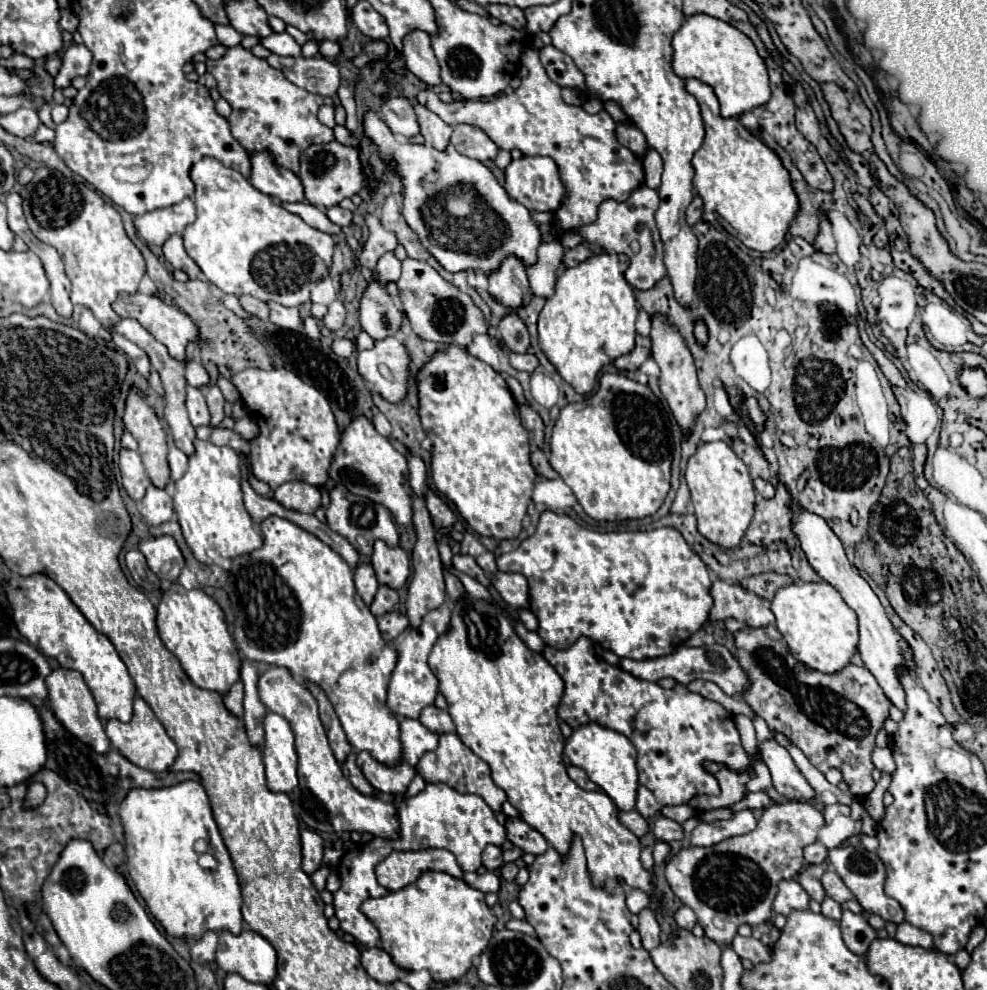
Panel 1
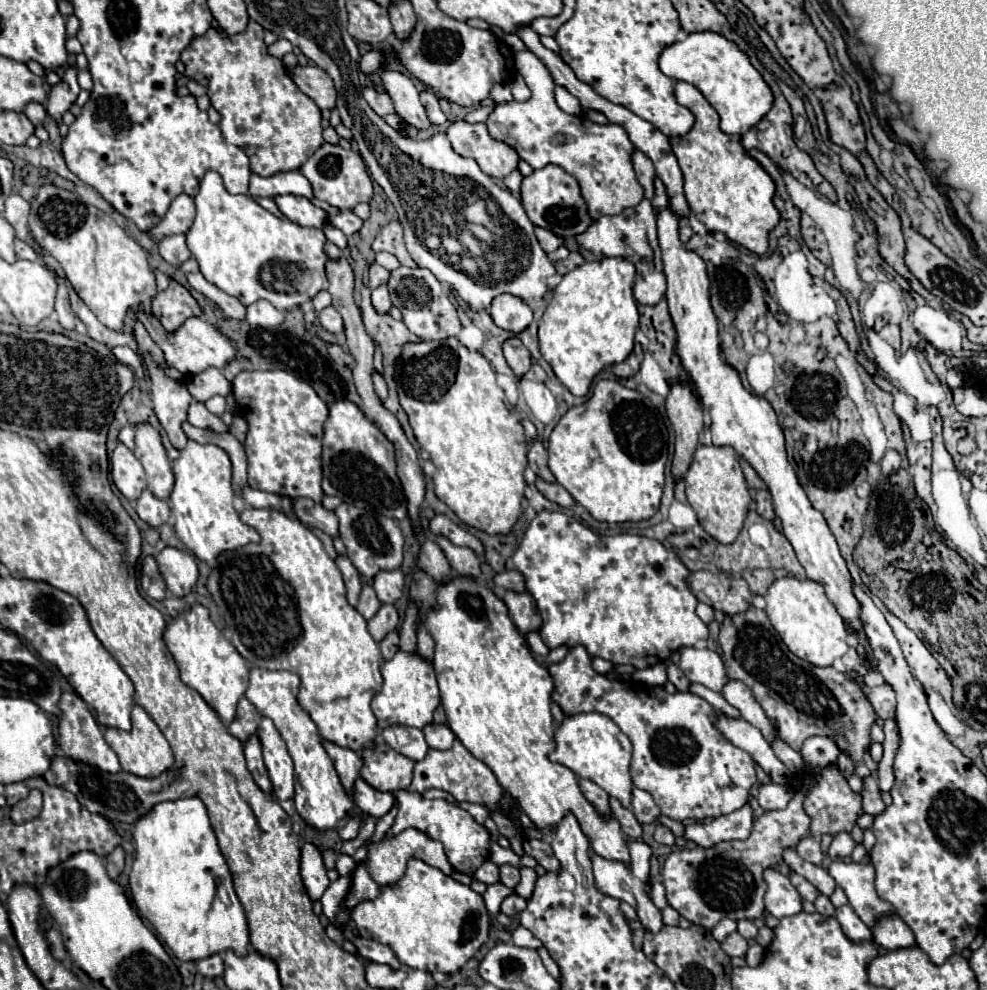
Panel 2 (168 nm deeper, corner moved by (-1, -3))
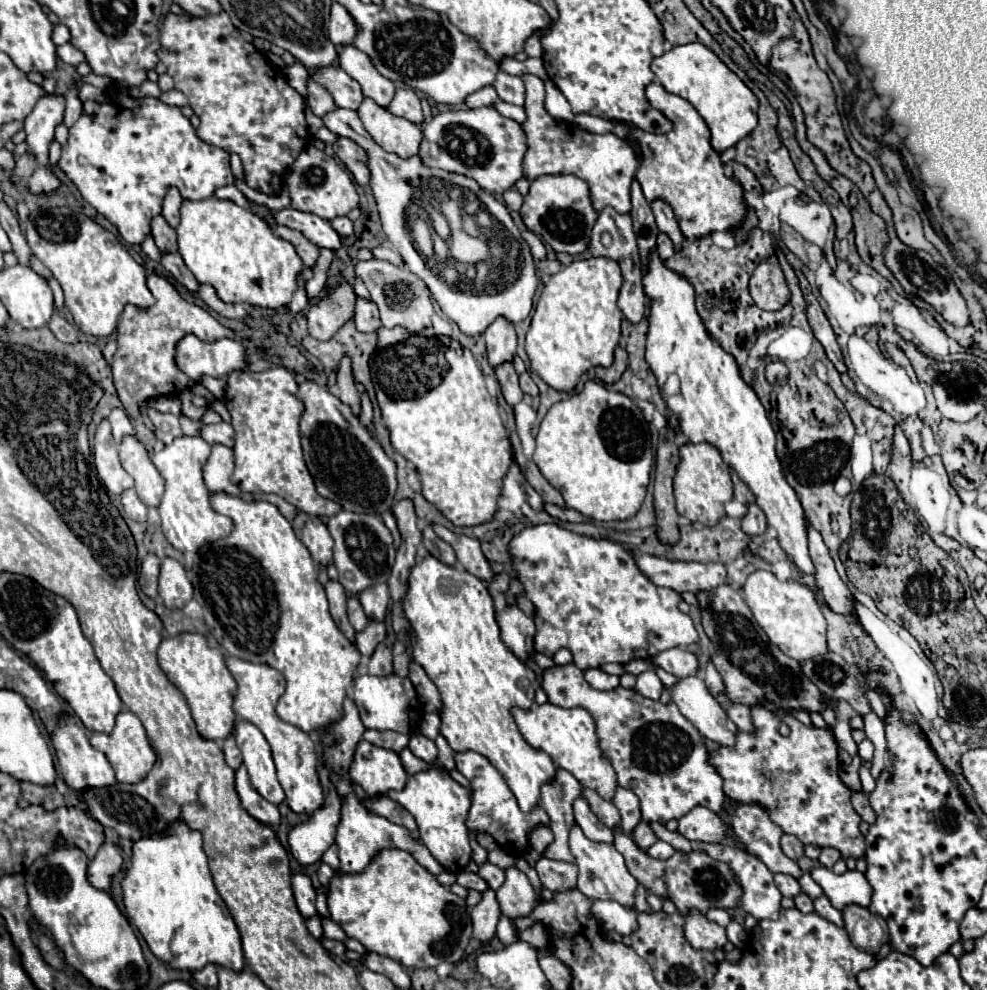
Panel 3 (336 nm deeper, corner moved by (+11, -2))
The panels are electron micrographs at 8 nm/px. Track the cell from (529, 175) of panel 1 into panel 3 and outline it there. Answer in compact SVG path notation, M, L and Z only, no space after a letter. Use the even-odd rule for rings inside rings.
M545 174L535 178L529 192L523 196L519 214L531 232L539 234L555 252L567 254L581 254L587 250L591 228L597 220L597 212L589 200L587 184L573 174Z

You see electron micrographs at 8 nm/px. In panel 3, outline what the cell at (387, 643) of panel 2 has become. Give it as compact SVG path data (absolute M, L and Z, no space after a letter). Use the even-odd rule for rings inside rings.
M381 642L375 652L371 654L369 662L369 674L375 674L375 676L387 676L393 672L393 664L391 664L391 650Z

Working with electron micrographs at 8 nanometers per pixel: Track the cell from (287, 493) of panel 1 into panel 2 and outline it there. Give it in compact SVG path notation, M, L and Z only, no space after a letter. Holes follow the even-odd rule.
M295 499L295 511L293 513L305 525L321 529L323 533L327 533L333 539L339 535L339 523L337 523L335 513L327 511L323 505L315 503L313 499Z

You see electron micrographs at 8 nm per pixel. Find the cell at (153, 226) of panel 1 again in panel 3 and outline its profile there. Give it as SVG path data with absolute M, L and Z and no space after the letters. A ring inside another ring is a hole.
M169 188L165 200L163 200L163 210L161 210L161 216L173 226L177 228L179 226L179 208L181 208L181 194L177 188Z

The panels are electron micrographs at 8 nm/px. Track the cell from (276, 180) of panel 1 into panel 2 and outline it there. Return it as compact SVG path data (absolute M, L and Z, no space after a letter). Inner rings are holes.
M279 195L275 197L275 203L279 211L293 223L301 227L323 227L329 223L329 215L315 207L309 199L305 197L295 197L295 195Z

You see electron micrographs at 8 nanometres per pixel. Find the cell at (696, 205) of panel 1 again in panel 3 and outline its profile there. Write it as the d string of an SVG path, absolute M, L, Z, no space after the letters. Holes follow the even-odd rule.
M659 234L659 238L657 238L657 250L659 250L659 256L663 258L663 260L667 260L667 258L671 258L673 254L675 254L675 248L673 248L673 242L671 242L671 238L667 238L667 234Z

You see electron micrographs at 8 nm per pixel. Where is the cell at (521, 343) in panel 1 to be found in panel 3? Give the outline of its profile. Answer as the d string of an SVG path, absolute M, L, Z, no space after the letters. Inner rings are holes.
M503 362L503 366L495 368L495 374L499 378L499 384L501 384L505 400L511 406L515 406L523 398L523 392L519 388L519 376L517 376L517 372L513 368L513 362Z

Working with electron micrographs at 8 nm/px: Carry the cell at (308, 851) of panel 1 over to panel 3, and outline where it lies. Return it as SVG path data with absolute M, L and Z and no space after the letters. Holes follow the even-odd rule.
M293 874L293 894L303 918L315 916L315 888L307 874Z

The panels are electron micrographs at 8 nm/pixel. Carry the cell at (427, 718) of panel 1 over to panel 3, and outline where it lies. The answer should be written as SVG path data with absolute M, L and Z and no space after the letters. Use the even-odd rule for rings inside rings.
M421 732L413 734L409 740L409 748L415 756L419 756L425 762L433 762L437 758L437 746L433 740L429 740L427 736L423 736Z

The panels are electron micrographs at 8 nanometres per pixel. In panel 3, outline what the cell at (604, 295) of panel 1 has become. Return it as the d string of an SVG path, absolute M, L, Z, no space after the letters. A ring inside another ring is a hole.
M589 258L571 262L563 270L551 276L551 280L545 284L541 298L535 306L535 314L531 318L531 328L527 332L525 350L531 360L531 368L541 380L545 380L551 388L559 392L571 392L581 374L585 374L589 368L595 366L611 366L613 364L613 350L619 344L621 336L621 320L623 312L617 306L617 296L621 288L621 270L619 264L611 258Z

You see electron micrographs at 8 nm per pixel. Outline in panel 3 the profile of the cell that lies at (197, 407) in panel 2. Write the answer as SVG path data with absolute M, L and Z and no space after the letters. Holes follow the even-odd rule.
M219 422L219 424L201 424L199 428L199 436L209 442L209 444L225 444L225 446L233 446L233 426Z

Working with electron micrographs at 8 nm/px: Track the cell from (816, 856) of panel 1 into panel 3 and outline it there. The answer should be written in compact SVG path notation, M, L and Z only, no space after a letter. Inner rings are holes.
M783 834L781 838L781 848L783 852L791 858L791 860L799 860L805 854L805 846L803 842L799 842L799 838L791 836L791 834Z

